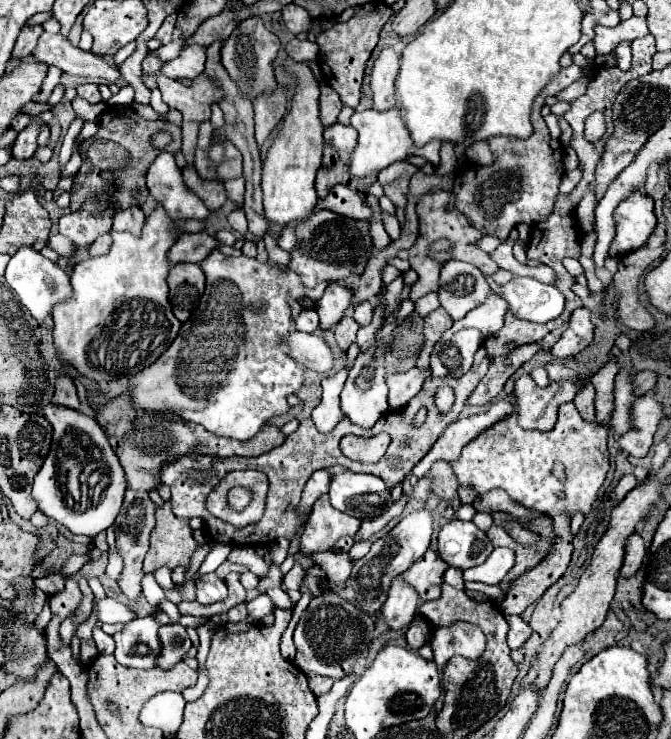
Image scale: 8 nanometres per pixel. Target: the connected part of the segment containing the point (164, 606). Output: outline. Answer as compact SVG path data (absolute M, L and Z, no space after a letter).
M163 599L159 604L159 609L166 613L172 623L177 623L181 617L181 614L178 611L177 605L171 603L167 599Z

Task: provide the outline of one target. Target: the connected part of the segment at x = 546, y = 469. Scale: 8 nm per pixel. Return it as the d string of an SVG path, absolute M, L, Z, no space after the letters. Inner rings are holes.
M573 403L559 407L557 425L551 431L525 431L517 425L517 417L513 413L467 443L461 457L451 463L451 467L459 483L471 485L479 495L499 487L517 503L537 509L549 517L555 513L589 513L609 471L607 429L583 421ZM555 463L565 465L567 479L563 483L551 473Z

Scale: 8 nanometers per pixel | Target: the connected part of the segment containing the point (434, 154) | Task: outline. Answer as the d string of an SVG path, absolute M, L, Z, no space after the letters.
M393 107L389 111L383 111L383 113L373 113L373 109L361 111L361 113L355 111L353 117L351 117L351 125L359 133L357 147L351 155L351 169L349 169L353 177L367 177L371 171L381 171L381 169L385 169L387 165L391 165L395 161L407 159L409 155L419 155L419 157L427 159L433 165L433 169L437 169L437 165L439 165L439 147L441 147L441 143L431 141L425 147L415 147L409 131L407 131L407 125L401 117L401 111L397 107Z

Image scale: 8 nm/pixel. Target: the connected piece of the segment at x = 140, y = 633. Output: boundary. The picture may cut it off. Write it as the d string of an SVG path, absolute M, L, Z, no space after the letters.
M143 617L143 619L135 619L135 621L127 623L121 633L113 635L115 645L117 645L115 653L113 653L115 659L121 665L135 667L135 669L151 669L151 667L155 667L155 657L159 655L159 647L151 647L151 639L159 641L157 631L159 631L159 623L153 617Z

